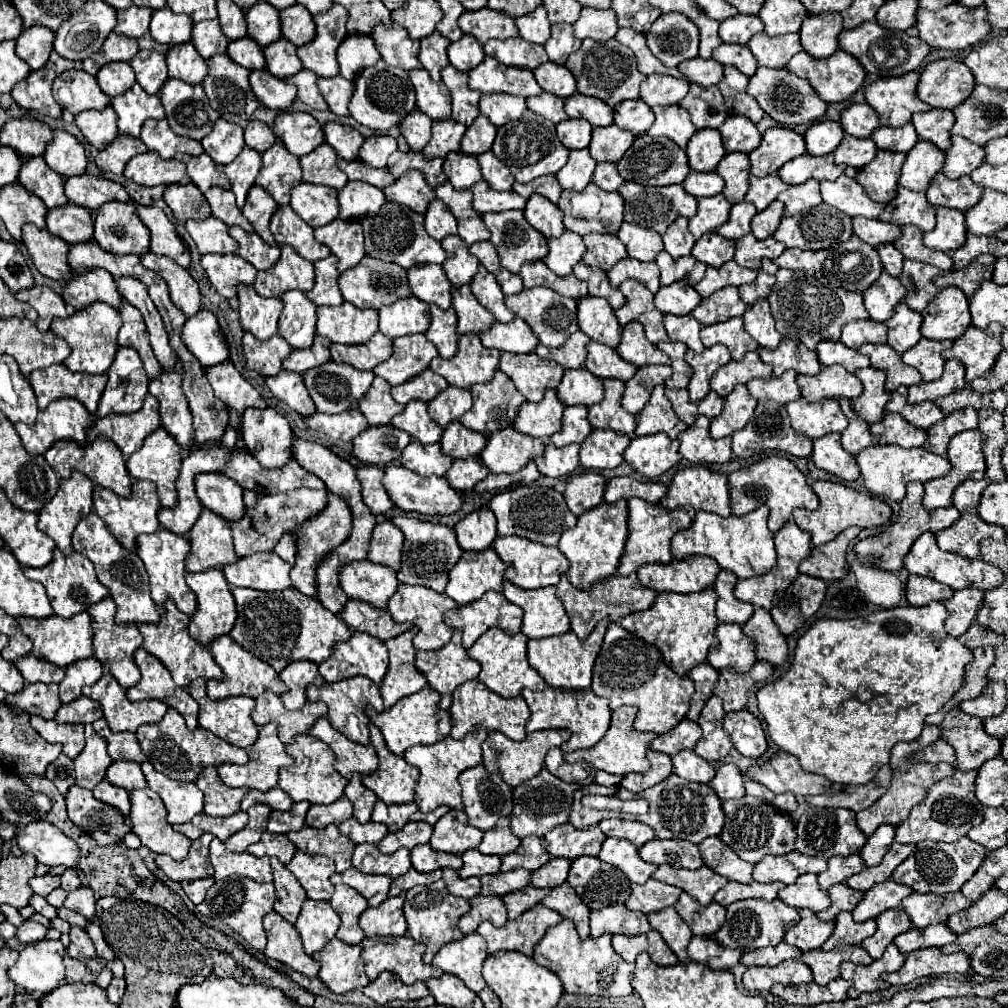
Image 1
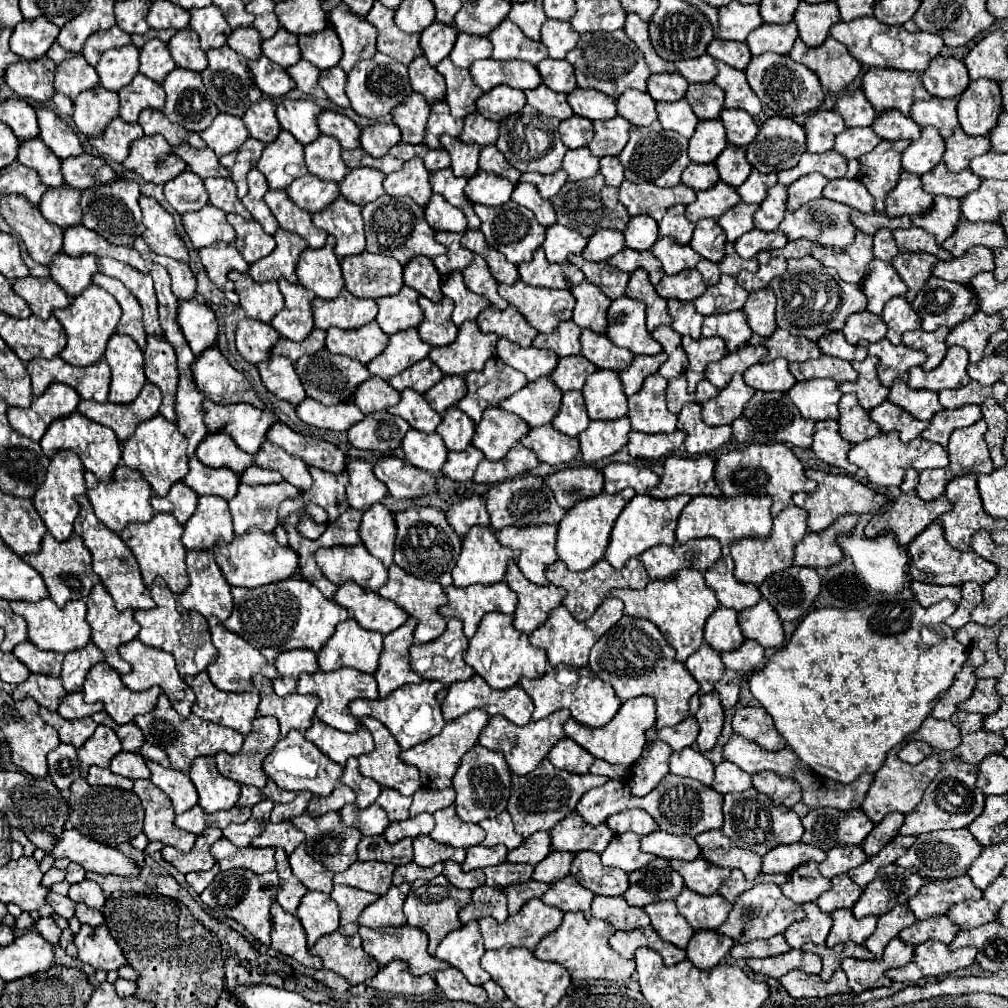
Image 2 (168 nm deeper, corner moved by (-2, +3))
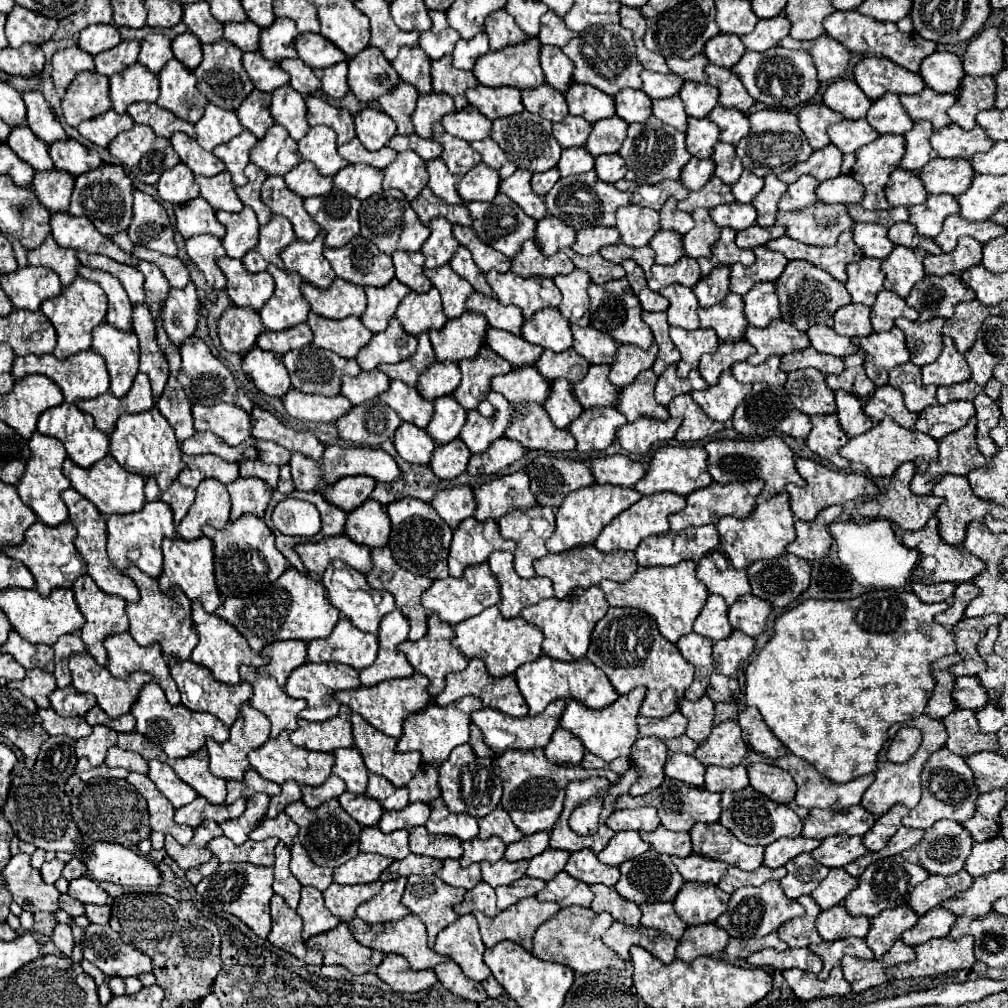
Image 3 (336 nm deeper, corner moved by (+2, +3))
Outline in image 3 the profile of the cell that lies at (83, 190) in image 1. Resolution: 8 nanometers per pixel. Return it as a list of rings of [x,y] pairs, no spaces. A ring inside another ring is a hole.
[[[64,140],[50,146],[50,158],[56,170],[70,172],[74,178],[102,166],[102,160],[94,148],[86,148],[76,140]]]

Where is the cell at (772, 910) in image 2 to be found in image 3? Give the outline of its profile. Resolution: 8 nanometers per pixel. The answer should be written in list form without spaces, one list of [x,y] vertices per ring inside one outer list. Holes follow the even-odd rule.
[[[770,880],[770,882],[764,882],[762,886],[746,886],[736,890],[730,898],[728,912],[716,920],[716,926],[724,928],[732,938],[748,940],[748,938],[760,938],[770,932],[776,932],[786,920],[792,920],[802,914],[804,914],[804,908],[796,900],[786,898],[786,894],[782,892],[776,880]]]

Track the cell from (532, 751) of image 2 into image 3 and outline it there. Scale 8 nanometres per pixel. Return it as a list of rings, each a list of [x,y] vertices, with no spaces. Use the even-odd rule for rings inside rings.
[[[556,700],[548,704],[548,708],[540,716],[524,716],[524,718],[512,718],[492,708],[482,708],[480,712],[472,712],[472,722],[482,730],[484,744],[490,750],[494,750],[494,754],[500,754],[506,750],[532,750],[532,748],[544,748],[552,740],[552,734],[558,728],[558,720],[564,708],[566,708],[566,702]]]

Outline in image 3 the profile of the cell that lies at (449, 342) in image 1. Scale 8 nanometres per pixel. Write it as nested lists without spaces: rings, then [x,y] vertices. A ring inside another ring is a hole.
[[[430,288],[430,292],[426,294],[418,292],[406,294],[398,306],[396,318],[402,322],[404,330],[412,336],[418,336],[420,332],[440,330],[448,322],[448,318],[442,312],[440,292],[436,288]]]

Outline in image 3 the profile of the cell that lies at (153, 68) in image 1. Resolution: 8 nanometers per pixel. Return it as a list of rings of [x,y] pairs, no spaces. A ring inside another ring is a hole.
[[[150,34],[142,40],[138,62],[146,66],[152,74],[158,74],[172,58],[174,54],[170,50],[170,38],[166,38],[164,34]]]

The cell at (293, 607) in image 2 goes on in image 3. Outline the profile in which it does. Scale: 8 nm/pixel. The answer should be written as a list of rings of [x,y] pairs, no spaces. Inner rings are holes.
[[[288,568],[272,586],[262,594],[254,594],[248,598],[228,596],[224,606],[216,610],[216,616],[230,622],[240,634],[248,640],[250,648],[260,654],[264,646],[276,640],[304,640],[310,642],[314,638],[326,638],[332,634],[340,610],[330,604],[322,584],[316,578],[298,572],[296,568]]]

